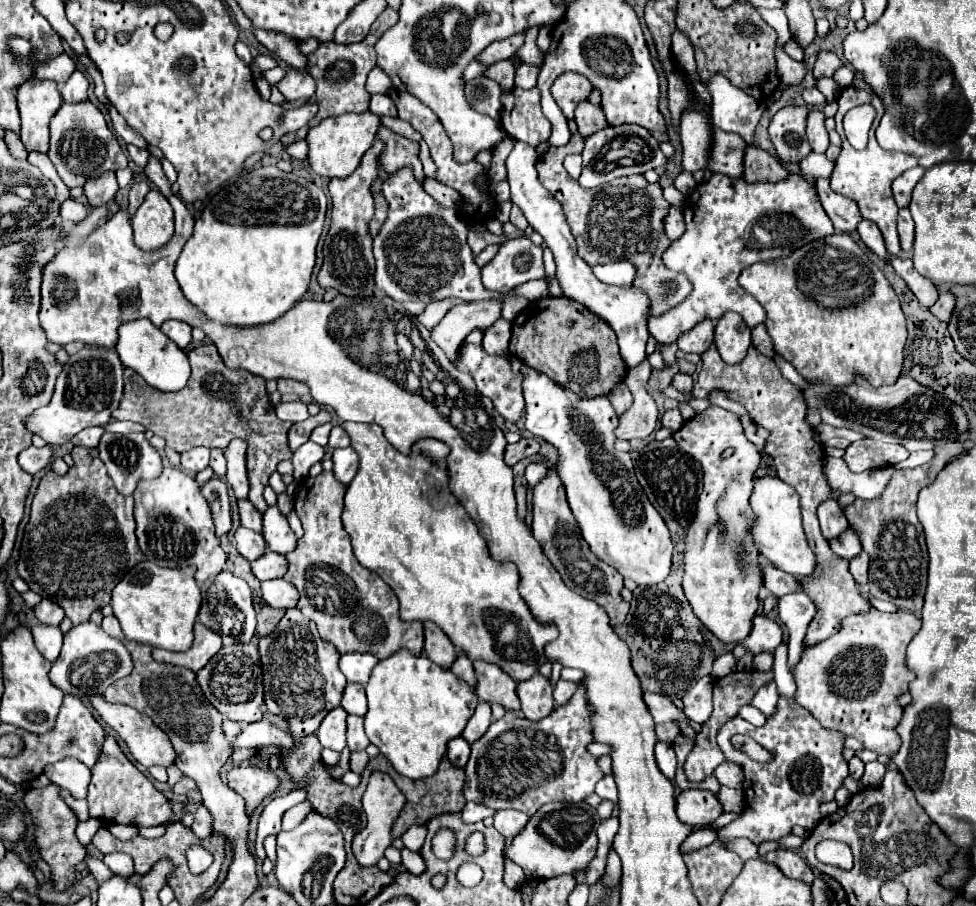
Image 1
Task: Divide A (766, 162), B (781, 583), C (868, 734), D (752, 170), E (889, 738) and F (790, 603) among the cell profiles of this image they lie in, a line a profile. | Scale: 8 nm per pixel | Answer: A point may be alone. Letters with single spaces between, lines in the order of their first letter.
A D
B
C E
F

